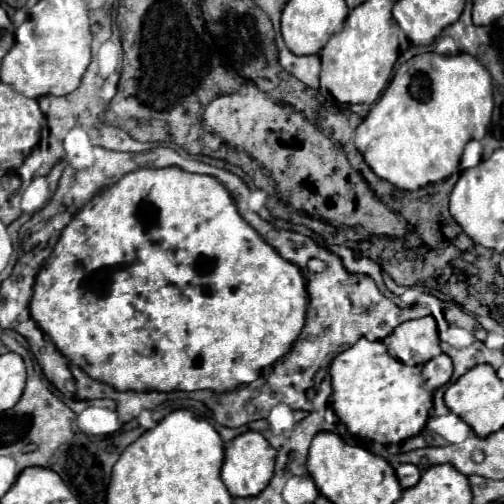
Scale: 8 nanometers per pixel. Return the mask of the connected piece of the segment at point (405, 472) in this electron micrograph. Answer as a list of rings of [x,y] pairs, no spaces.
[[[406,463],[406,465],[398,465],[396,467],[396,475],[398,475],[398,479],[400,479],[400,485],[404,487],[404,489],[408,489],[408,487],[414,487],[418,481],[420,481],[420,469],[416,467],[416,465],[412,465],[412,463]]]

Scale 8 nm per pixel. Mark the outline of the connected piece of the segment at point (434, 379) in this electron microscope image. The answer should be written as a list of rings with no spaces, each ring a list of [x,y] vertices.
[[[444,353],[430,359],[424,365],[422,379],[424,379],[424,389],[426,391],[436,391],[438,387],[446,385],[450,381],[450,377],[452,377],[452,359]]]

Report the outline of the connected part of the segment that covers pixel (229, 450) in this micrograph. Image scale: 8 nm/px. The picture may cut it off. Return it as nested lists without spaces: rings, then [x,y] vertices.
[[[246,431],[238,435],[230,447],[226,447],[226,459],[222,465],[222,481],[232,497],[256,497],[270,483],[274,475],[276,449],[258,431]]]

